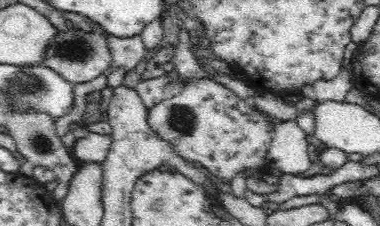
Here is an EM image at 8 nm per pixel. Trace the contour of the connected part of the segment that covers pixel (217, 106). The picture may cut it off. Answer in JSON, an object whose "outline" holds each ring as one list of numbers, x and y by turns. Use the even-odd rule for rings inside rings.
{"outline":[[205,76,203,79,191,81,183,92,174,95,172,99,165,99,153,109,149,109,149,124,152,129,160,134,180,156,194,164,200,164,211,174,220,178,224,184,230,186,231,180,236,174,256,176,263,180,264,173,272,169,272,162,268,158,270,144,275,138,274,118,268,118,268,114,255,108,250,100,238,97,225,85]]}

